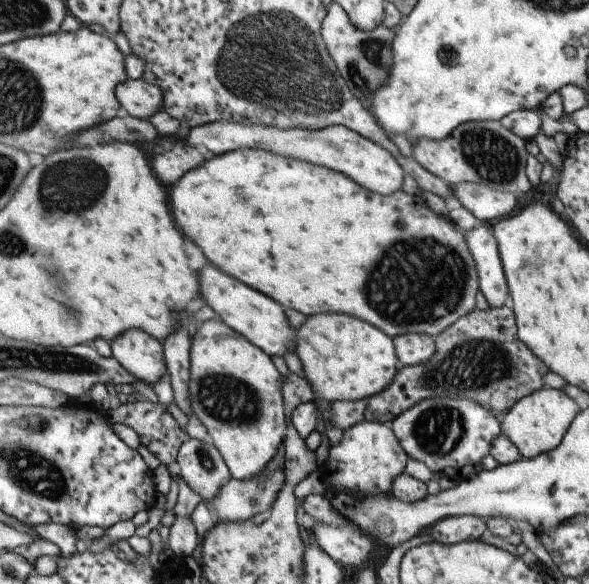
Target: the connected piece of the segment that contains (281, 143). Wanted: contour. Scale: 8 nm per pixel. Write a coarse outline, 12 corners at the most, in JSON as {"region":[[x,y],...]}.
{"region":[[214,121],[188,129],[214,155],[260,149],[315,164],[382,197],[404,171],[342,125],[320,130]]}

